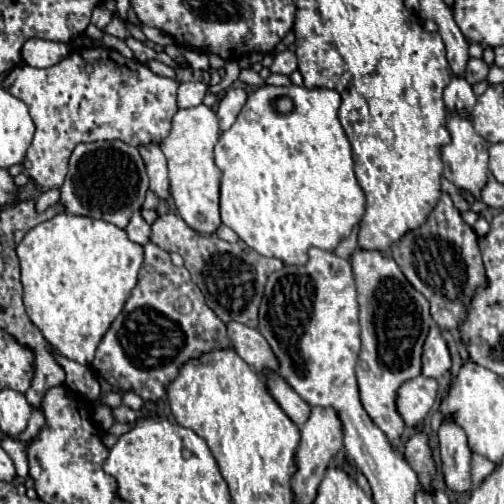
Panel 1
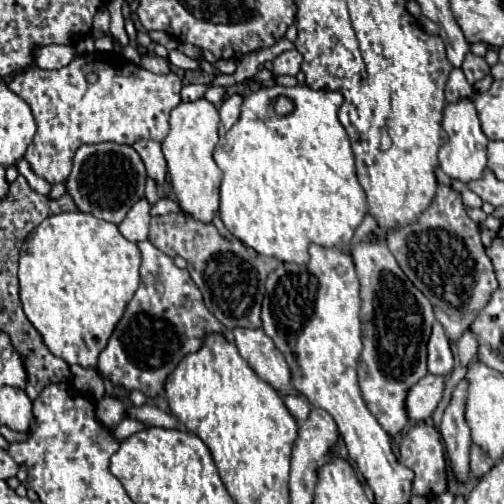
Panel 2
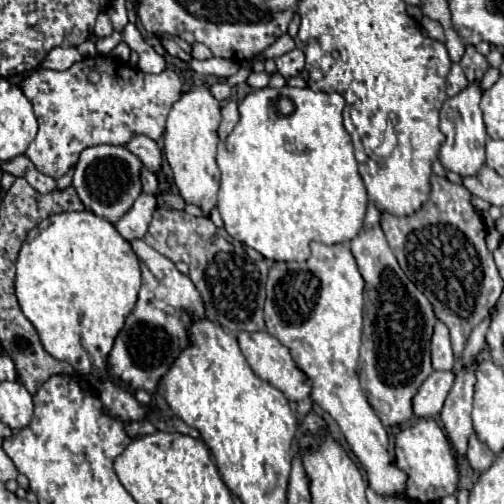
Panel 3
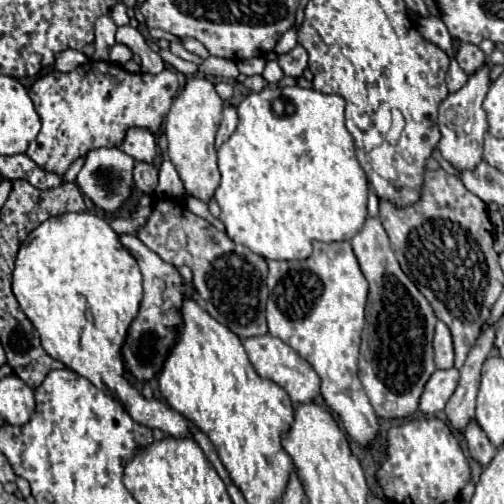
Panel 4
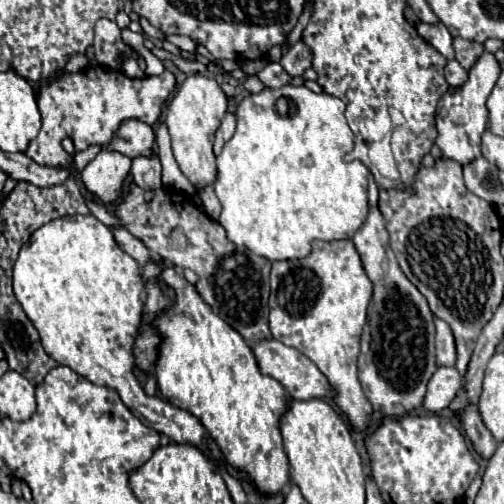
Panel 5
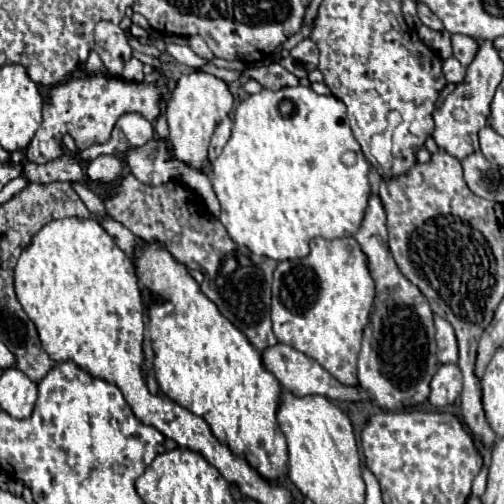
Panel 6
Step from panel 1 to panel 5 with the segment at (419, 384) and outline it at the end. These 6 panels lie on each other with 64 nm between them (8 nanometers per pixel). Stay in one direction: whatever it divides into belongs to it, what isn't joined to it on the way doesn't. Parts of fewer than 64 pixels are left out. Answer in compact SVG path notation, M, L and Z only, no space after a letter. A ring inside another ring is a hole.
M438 368L428 382L428 390L424 396L424 410L428 412L440 412L444 410L452 398L458 394L462 388L462 376L456 372L456 368Z

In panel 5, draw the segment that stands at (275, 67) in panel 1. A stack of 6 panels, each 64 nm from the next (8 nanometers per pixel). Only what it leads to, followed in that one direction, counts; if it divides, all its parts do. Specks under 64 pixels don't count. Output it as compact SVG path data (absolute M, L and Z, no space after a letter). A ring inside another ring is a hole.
M300 40L280 58L280 64L290 76L302 76L304 70L312 66L312 50Z

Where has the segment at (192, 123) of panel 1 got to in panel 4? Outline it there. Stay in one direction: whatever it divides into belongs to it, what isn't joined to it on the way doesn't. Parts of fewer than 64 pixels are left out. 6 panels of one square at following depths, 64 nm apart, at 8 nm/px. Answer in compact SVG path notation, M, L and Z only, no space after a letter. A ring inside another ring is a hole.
M192 78L186 82L182 92L174 98L174 104L164 122L164 134L168 140L168 156L174 164L184 190L208 204L220 184L220 172L216 166L214 136L222 120L222 98L216 94L214 84L206 78Z

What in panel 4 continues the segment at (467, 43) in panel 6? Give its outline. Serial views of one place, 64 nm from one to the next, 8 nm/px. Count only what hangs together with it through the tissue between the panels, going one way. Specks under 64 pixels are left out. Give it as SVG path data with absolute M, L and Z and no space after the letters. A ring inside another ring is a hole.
M460 44L458 54L456 54L456 60L458 60L460 68L468 76L472 76L472 72L476 72L476 68L482 68L486 64L484 52L478 46L474 46L474 44Z

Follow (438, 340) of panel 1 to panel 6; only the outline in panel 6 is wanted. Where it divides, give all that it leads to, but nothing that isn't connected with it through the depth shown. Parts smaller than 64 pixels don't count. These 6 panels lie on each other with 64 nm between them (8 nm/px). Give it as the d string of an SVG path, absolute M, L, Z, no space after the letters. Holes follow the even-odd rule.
M434 316L436 324L436 344L438 344L438 362L440 364L456 364L458 362L458 344L454 336L454 328L440 316Z

